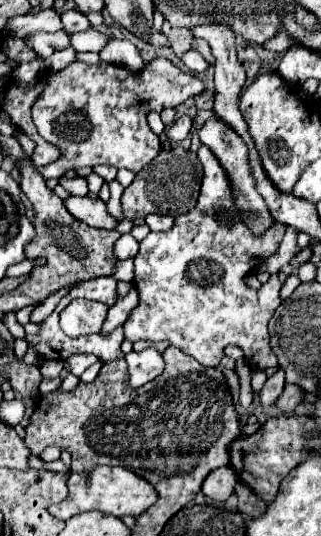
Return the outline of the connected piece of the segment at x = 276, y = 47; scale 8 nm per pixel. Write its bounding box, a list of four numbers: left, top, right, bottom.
[264,31,290,53]

